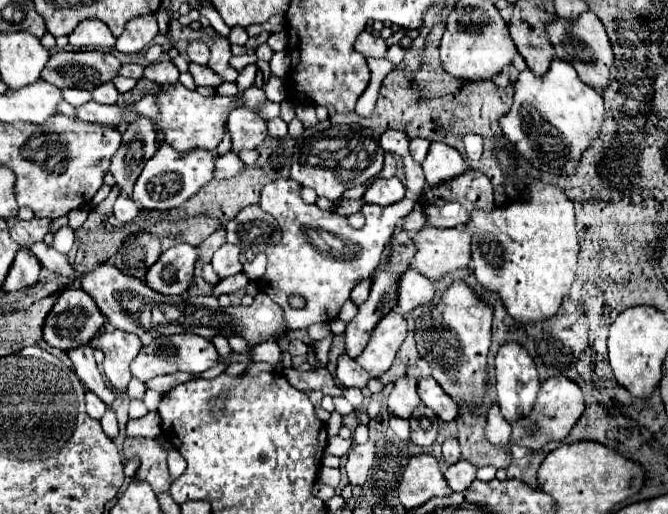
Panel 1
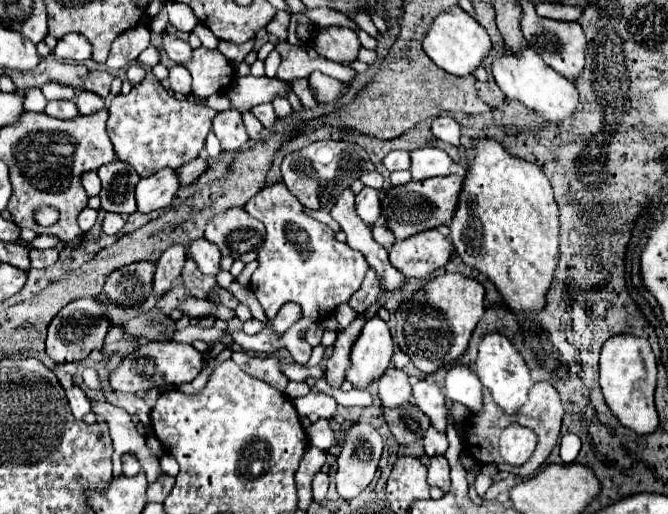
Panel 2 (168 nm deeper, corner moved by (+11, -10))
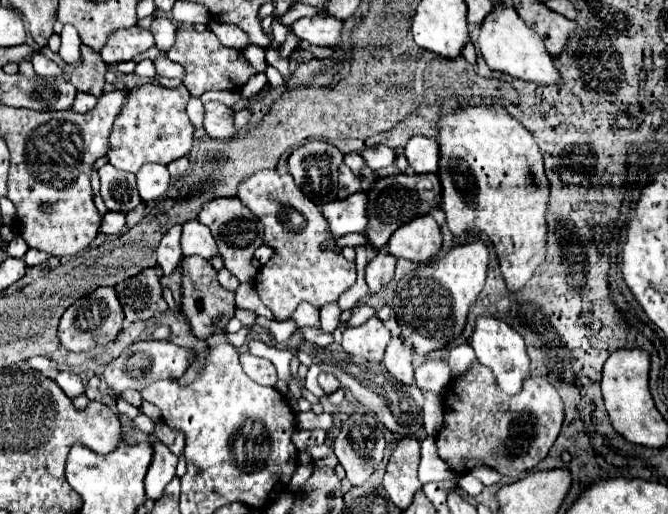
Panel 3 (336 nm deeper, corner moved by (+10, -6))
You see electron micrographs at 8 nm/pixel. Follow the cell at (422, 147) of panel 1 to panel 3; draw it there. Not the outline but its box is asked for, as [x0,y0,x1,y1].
[359,145,395,169]

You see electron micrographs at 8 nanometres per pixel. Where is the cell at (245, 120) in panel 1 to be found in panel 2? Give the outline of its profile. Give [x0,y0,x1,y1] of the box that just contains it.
[212,109,250,151]

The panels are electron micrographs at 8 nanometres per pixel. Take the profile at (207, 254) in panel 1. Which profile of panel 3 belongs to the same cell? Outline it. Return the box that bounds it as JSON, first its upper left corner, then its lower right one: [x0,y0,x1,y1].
[181,255,235,339]

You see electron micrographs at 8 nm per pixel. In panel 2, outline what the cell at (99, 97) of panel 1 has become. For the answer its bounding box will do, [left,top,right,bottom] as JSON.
[76,91,106,115]

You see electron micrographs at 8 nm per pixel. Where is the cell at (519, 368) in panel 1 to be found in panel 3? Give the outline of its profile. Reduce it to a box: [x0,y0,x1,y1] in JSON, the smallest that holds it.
[471,317,529,395]

